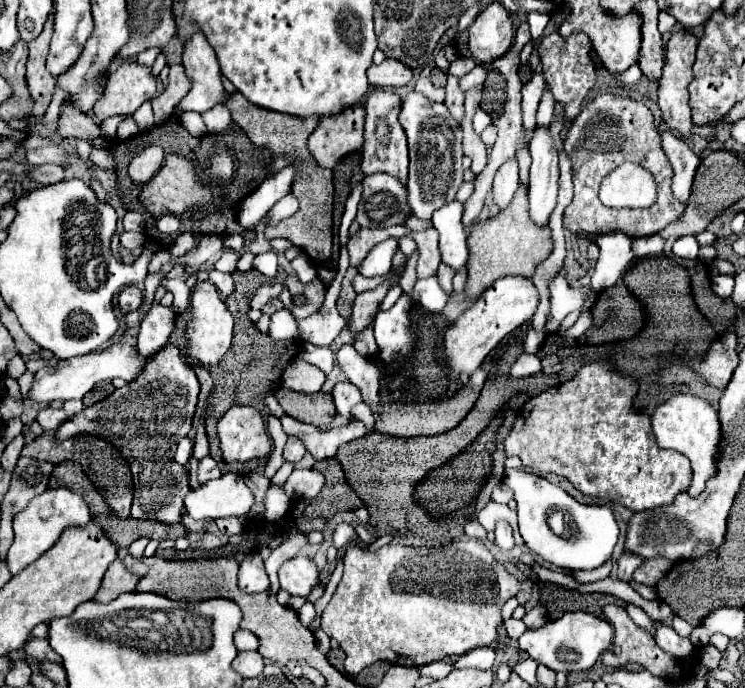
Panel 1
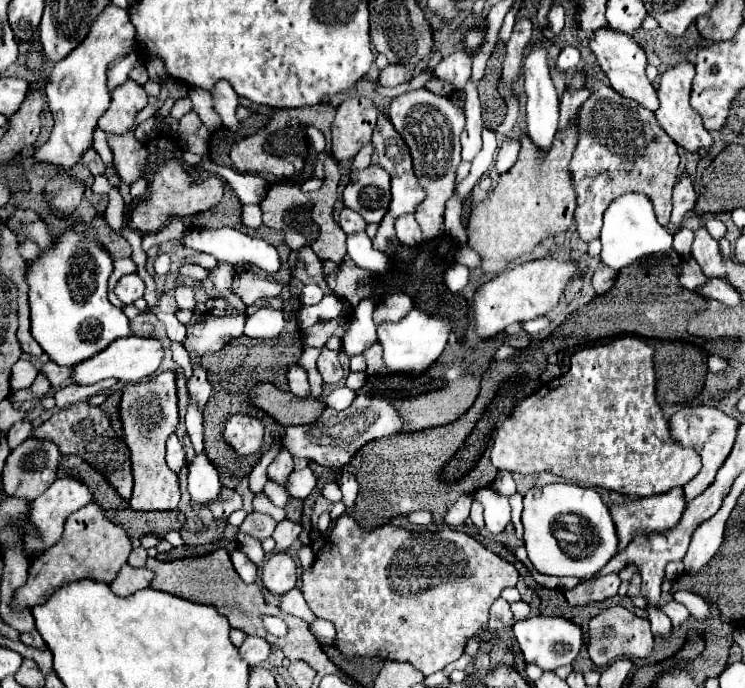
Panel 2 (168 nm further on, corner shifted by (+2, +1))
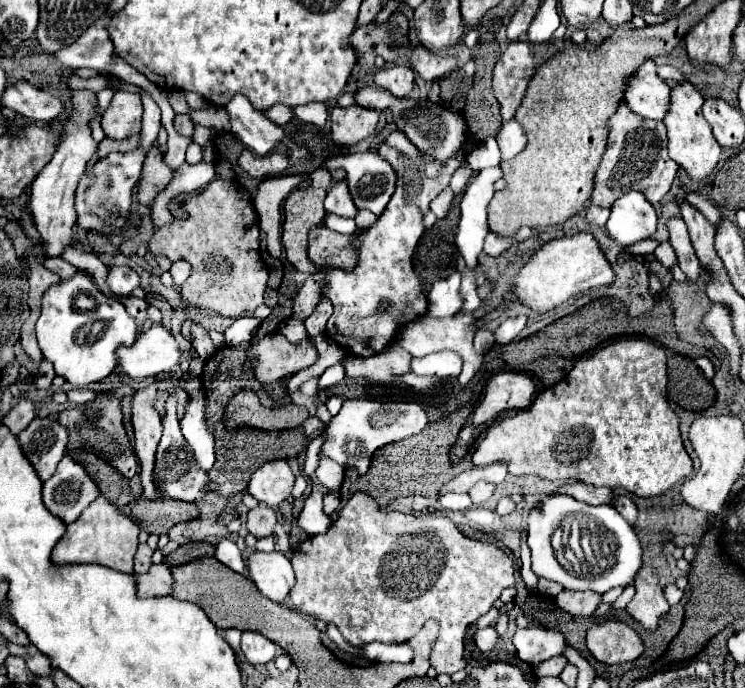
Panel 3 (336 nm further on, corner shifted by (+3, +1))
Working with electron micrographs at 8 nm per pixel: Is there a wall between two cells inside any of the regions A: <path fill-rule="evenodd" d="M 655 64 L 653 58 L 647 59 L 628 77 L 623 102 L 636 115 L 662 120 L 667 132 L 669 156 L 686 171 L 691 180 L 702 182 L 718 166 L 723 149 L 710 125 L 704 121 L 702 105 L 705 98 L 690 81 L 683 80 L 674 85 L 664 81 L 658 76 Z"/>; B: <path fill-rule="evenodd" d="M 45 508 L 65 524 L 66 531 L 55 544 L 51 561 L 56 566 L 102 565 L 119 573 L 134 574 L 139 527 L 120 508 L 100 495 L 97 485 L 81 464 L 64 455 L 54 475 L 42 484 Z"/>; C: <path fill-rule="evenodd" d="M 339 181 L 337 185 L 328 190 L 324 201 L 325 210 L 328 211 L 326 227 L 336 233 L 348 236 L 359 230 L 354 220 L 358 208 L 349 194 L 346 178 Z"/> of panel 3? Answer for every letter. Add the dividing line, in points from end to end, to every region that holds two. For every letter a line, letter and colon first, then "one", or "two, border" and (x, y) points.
A: two, border (671, 85), (669, 87), (667, 110), (662, 119)
B: two, border (99, 493), (77, 518), (66, 526)
C: two, border (328, 212), (341, 217), (353, 220)

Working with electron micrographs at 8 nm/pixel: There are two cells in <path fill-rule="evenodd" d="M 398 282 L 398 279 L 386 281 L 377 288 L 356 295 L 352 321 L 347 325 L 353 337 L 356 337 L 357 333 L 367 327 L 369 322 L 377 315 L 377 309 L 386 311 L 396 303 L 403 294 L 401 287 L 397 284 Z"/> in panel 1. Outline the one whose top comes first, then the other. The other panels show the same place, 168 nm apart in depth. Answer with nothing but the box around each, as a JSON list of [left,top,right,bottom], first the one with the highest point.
[[347,279,398,337],[379,283,403,311]]

